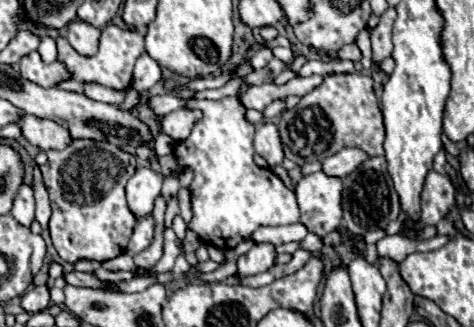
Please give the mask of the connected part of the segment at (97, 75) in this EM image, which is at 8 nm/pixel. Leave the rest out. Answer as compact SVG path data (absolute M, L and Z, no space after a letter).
M108 24L104 30L102 30L102 36L100 36L100 50L98 54L86 58L86 56L80 56L70 44L66 38L58 38L56 40L58 44L58 60L66 64L66 68L70 70L72 78L78 80L78 82L98 82L102 86L108 86L108 88L116 88L116 90L128 90L130 88L130 82L132 82L132 70L134 70L134 62L136 58L144 52L144 32L142 30L128 30L128 28L120 28L116 24Z

